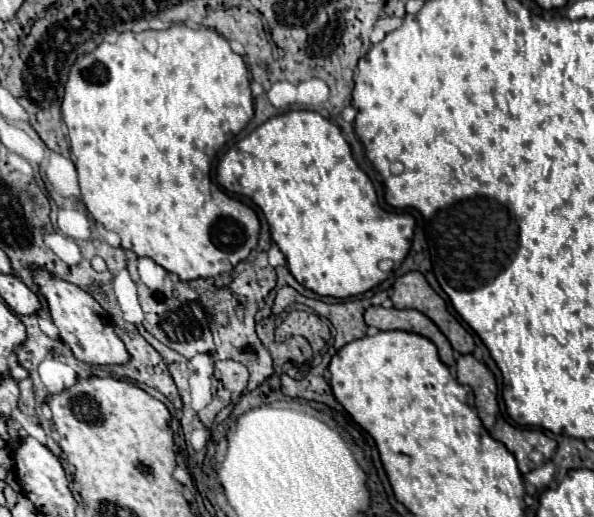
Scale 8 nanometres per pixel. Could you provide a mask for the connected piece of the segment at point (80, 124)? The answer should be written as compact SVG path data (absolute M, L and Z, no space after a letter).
M172 24L166 30L144 30L144 32L122 32L116 42L104 42L90 54L84 54L70 68L70 76L66 82L66 94L62 102L64 124L68 126L70 148L74 154L74 164L78 170L82 202L90 216L96 222L102 222L104 228L116 232L122 238L122 248L132 250L136 256L148 256L168 272L178 274L180 280L196 280L196 278L218 278L224 272L232 272L234 266L244 260L250 250L258 244L260 220L258 214L244 202L222 192L210 178L210 164L218 150L238 134L254 116L254 100L250 92L250 78L244 58L230 48L230 42L220 36L214 28L190 28L186 24Z

